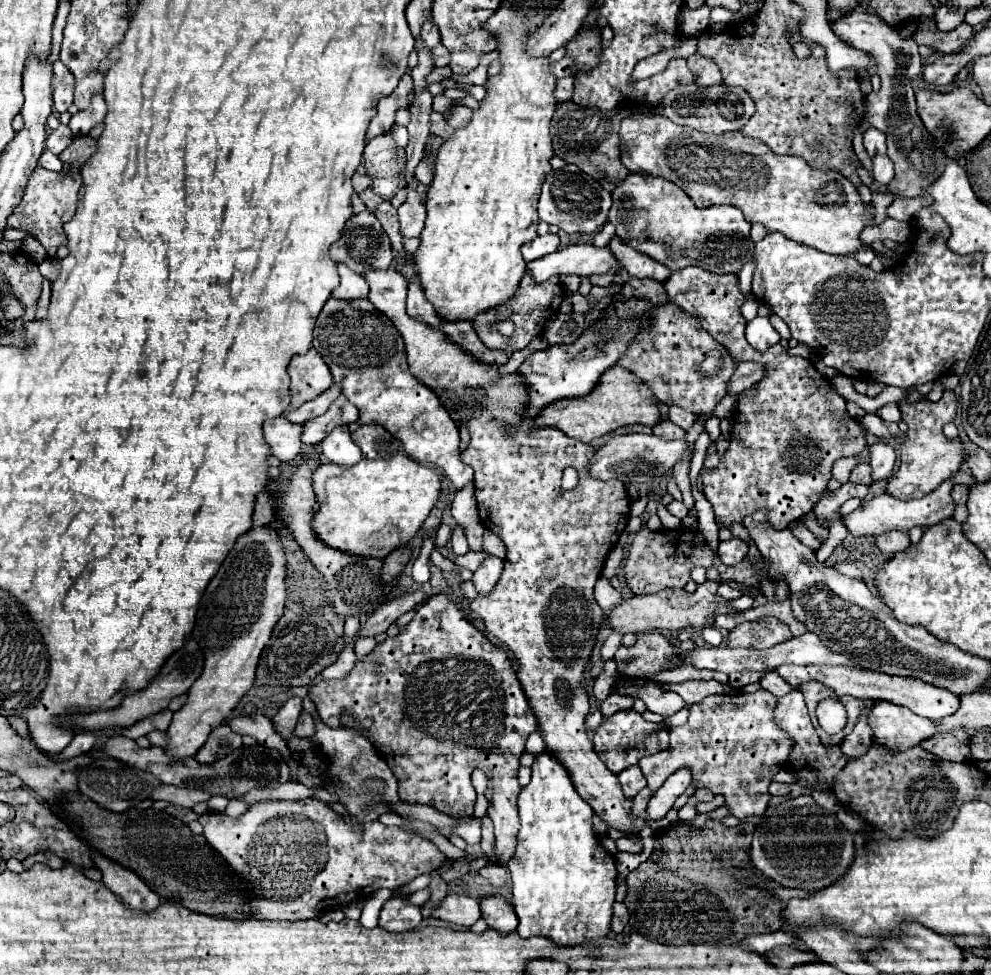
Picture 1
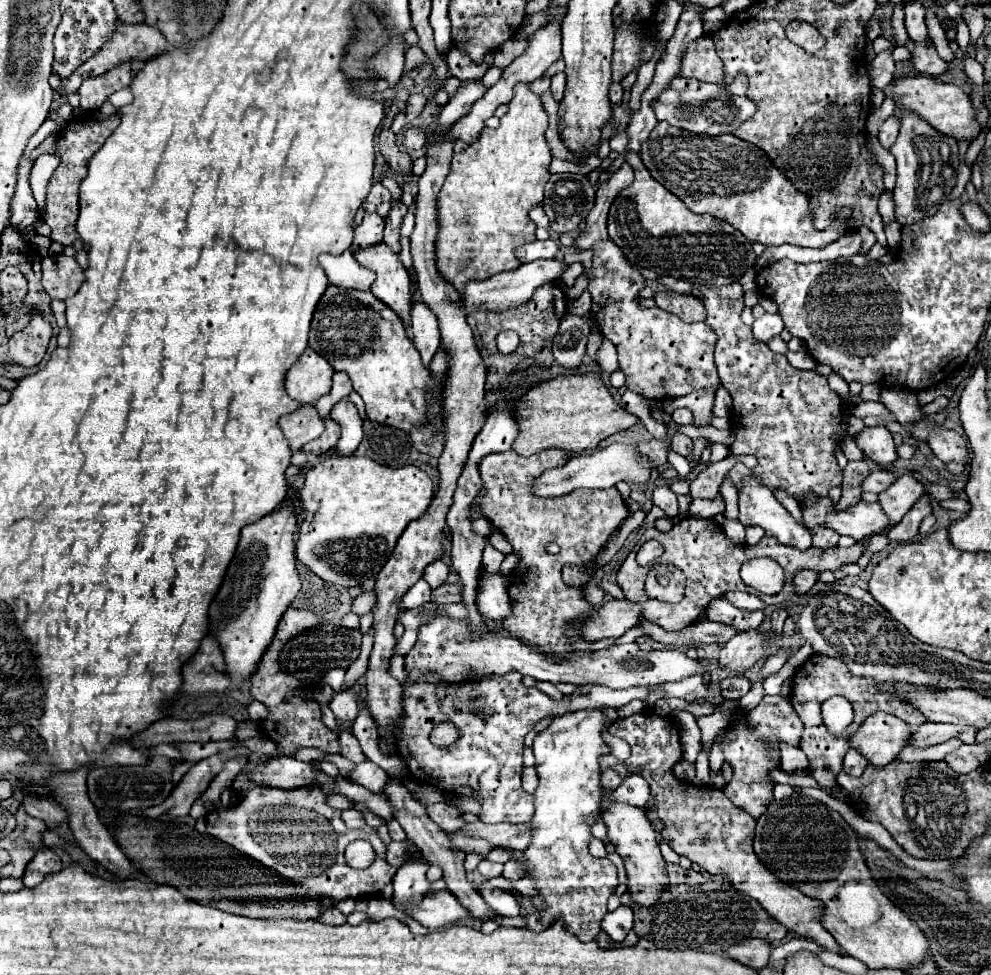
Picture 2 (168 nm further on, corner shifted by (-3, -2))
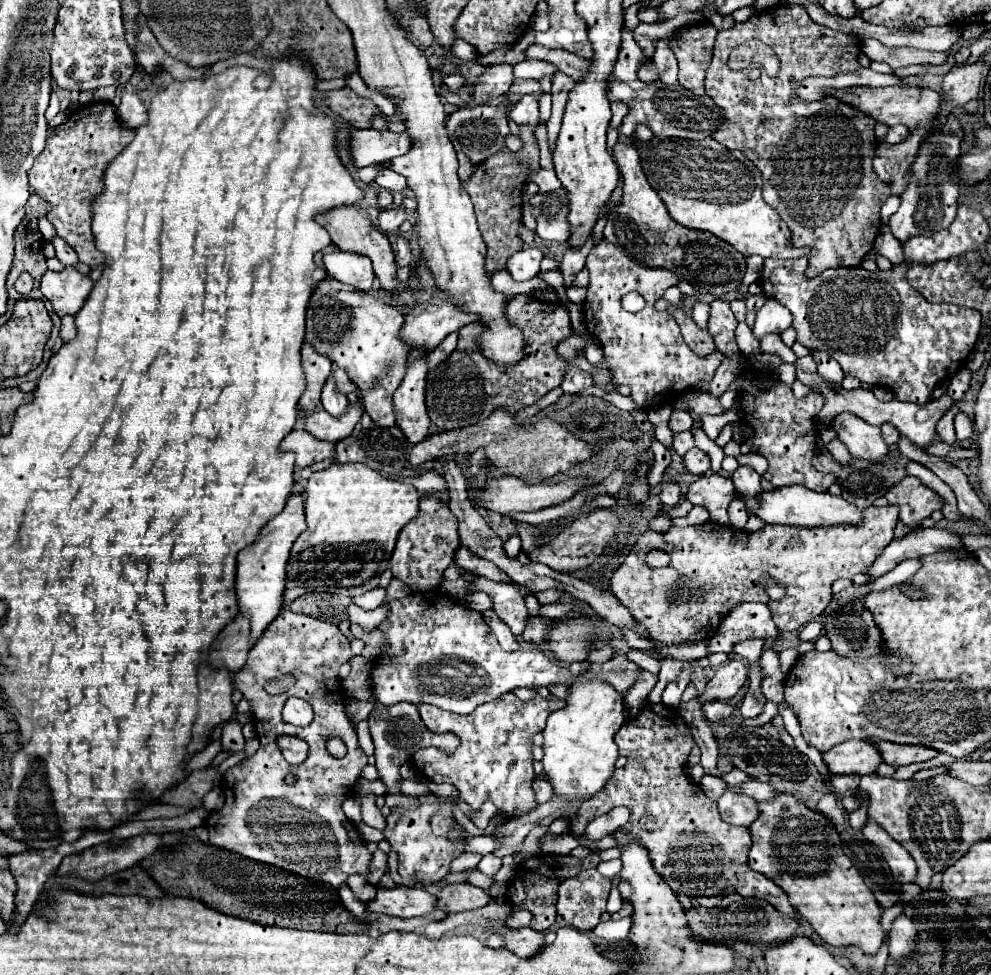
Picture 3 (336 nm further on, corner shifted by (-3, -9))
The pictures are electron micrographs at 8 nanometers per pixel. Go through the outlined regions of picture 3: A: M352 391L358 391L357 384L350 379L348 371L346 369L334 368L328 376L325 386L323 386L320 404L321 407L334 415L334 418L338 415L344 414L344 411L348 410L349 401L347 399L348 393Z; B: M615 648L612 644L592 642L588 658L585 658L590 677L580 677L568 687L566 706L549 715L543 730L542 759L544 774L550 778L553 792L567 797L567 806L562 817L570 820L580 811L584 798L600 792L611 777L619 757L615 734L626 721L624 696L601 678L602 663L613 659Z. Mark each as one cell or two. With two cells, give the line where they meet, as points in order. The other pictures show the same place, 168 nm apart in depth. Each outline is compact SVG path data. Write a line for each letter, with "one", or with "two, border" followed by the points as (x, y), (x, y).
A: two, border (333, 371), (335, 386), (345, 395)
B: one

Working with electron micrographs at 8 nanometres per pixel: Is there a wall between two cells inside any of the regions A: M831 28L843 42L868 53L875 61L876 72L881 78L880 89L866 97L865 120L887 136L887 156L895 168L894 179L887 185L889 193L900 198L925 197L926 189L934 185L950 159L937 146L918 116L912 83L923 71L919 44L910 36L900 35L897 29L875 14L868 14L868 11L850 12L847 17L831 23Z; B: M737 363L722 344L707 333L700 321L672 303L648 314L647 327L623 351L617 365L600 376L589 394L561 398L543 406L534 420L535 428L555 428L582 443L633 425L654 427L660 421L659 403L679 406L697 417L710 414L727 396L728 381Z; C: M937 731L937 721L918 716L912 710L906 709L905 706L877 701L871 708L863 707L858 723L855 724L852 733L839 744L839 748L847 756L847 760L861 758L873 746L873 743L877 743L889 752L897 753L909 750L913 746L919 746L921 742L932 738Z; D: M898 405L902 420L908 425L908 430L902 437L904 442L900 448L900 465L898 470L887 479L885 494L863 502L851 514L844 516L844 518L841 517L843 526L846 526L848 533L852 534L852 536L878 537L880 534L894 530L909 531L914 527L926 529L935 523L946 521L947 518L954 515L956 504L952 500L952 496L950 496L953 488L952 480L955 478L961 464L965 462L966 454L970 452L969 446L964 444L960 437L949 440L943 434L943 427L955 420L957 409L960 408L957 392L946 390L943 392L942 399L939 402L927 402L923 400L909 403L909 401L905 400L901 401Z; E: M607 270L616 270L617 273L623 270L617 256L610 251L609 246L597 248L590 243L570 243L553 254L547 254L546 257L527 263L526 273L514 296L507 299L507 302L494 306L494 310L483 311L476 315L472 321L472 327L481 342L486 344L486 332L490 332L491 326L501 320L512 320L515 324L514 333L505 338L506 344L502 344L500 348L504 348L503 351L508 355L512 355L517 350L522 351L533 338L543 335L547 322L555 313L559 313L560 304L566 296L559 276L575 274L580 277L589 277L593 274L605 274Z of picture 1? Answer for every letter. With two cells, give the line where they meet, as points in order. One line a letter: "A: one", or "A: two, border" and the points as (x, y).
A: one
B: two, border (616, 365), (636, 375), (648, 387), (657, 402)
C: two, border (870, 708), (866, 719), (871, 729), (873, 742)
D: two, border (954, 475), (951, 474), (922, 497), (903, 500), (886, 493)
E: two, border (526, 273), (536, 282), (543, 282), (554, 274), (558, 276)

